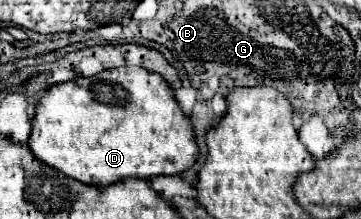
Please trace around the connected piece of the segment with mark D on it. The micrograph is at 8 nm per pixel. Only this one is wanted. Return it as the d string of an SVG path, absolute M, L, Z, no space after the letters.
M142 67L104 69L92 77L76 77L52 85L36 105L28 147L32 155L48 167L98 187L126 177L146 179L154 175L176 175L190 169L198 155L192 123L176 105L172 89L158 73L150 73Z

